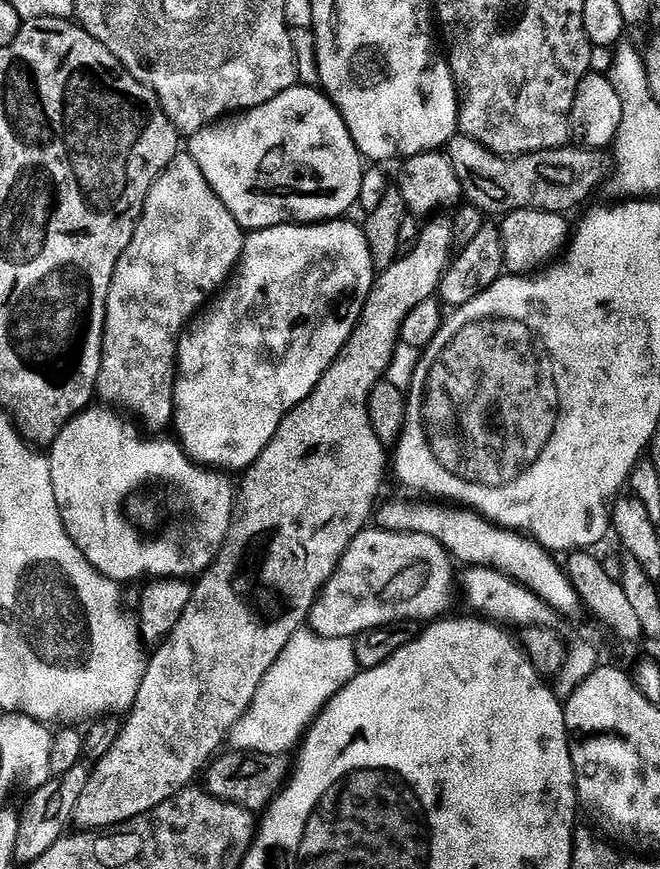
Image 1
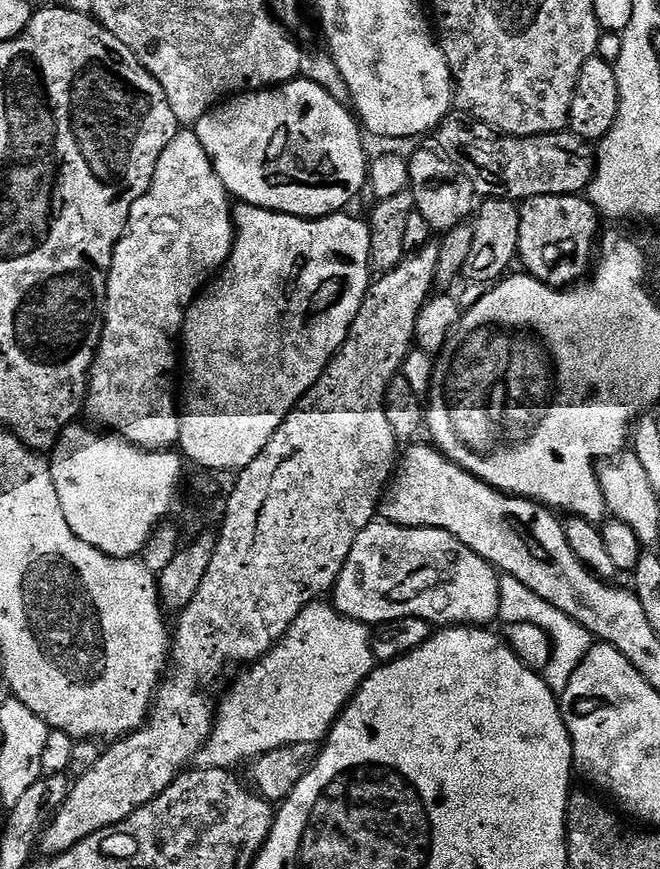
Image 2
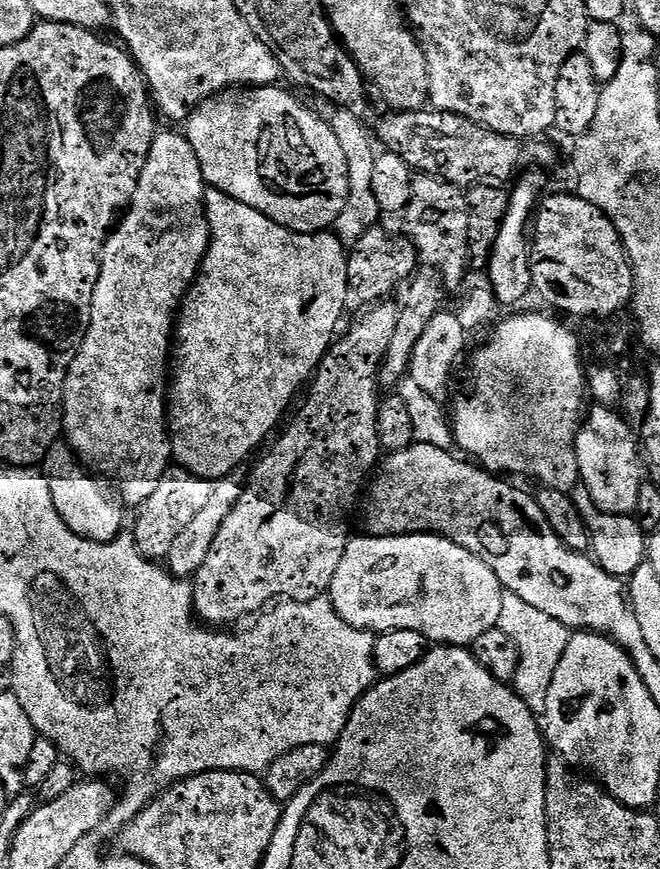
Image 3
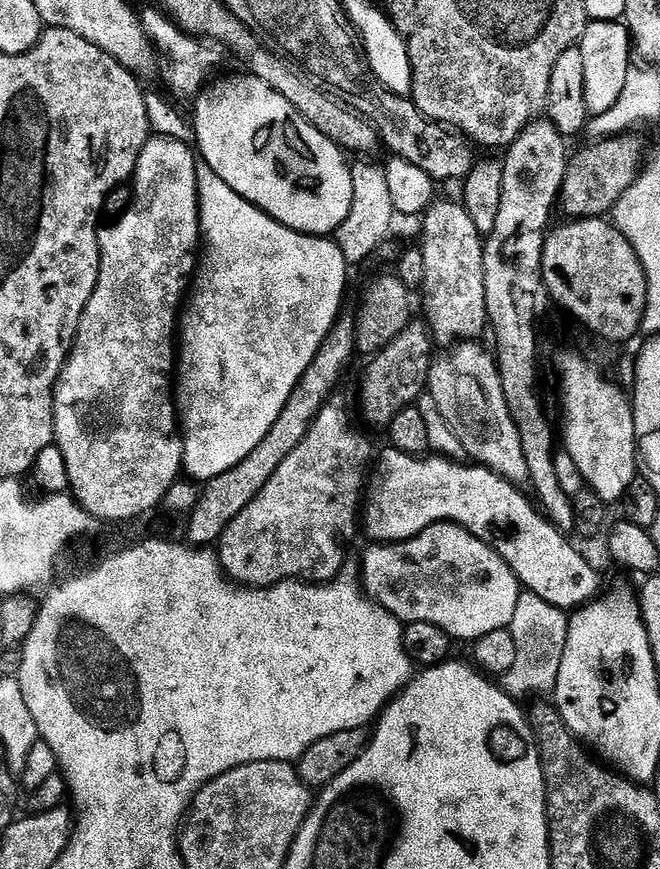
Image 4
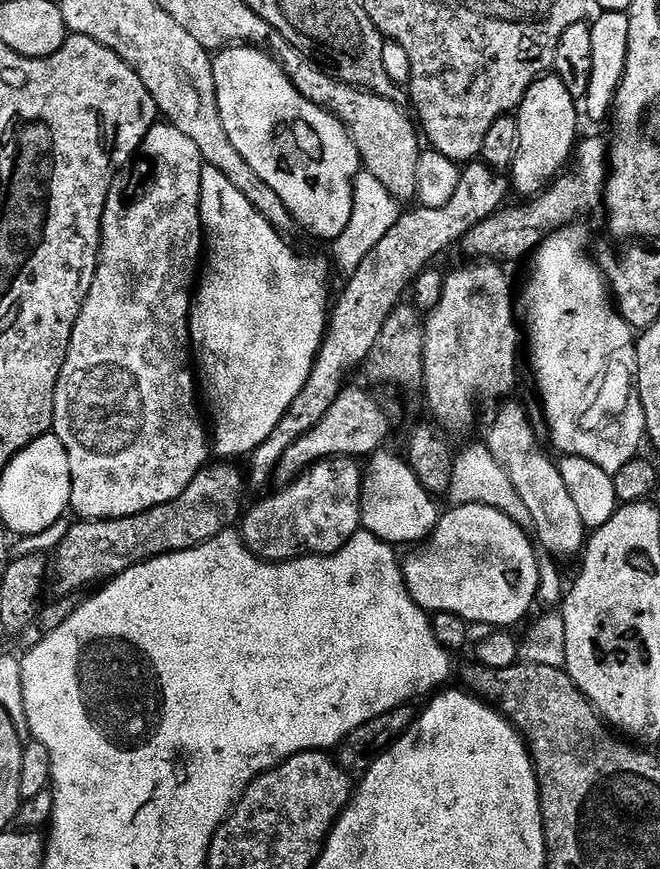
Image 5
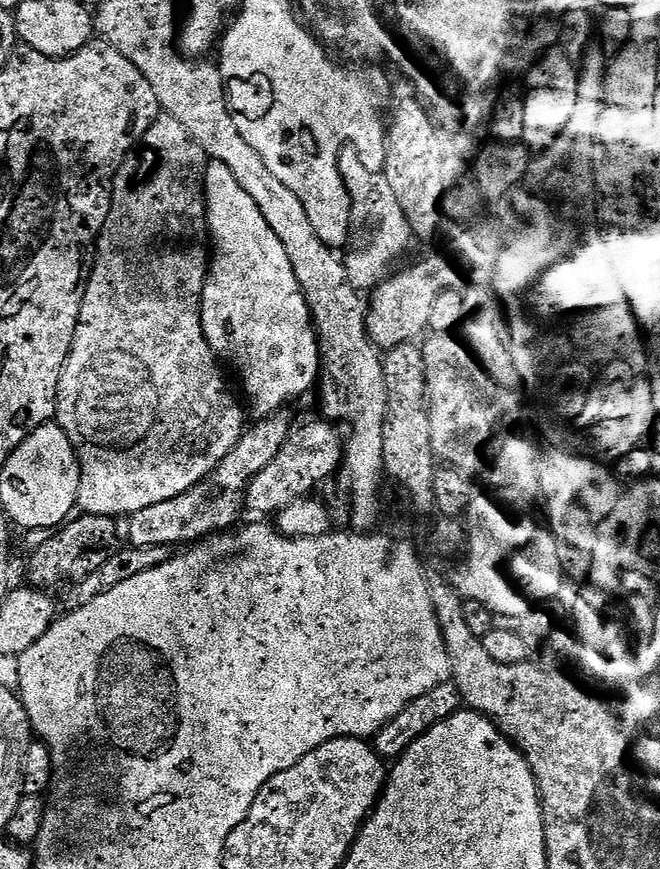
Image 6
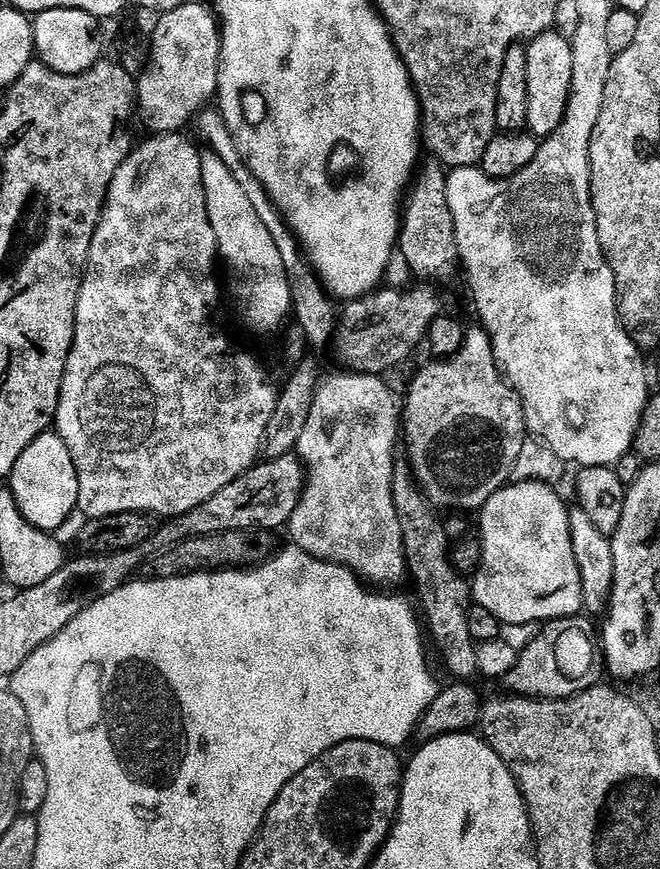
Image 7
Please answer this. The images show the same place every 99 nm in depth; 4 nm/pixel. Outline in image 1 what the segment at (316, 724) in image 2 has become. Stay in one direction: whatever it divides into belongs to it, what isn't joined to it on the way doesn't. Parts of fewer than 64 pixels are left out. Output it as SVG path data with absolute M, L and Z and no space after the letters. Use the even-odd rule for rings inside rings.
M301 630L286 642L286 650L278 654L274 666L262 680L254 702L244 715L243 743L258 746L262 752L288 754L303 741L312 721L332 701L334 694L342 690L361 671L356 657L355 643L349 638L324 638L311 630ZM273 724L276 729L268 732Z

